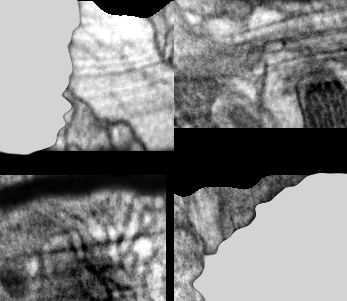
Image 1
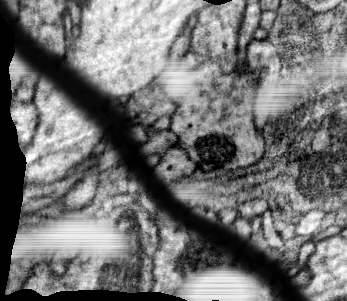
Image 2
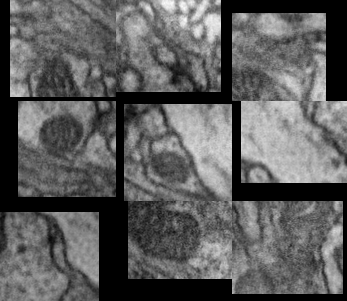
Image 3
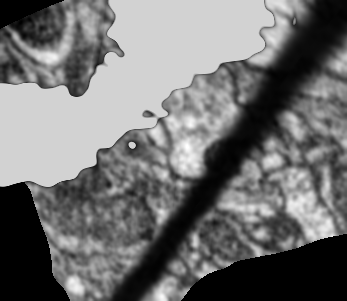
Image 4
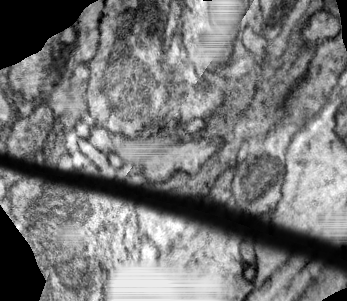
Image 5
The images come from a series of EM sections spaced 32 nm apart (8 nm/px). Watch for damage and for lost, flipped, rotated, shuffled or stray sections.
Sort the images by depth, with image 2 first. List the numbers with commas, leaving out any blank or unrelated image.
2, 4, 3, 1, 5

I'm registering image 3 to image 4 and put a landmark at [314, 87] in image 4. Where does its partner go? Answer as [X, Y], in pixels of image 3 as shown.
[83, 2]

